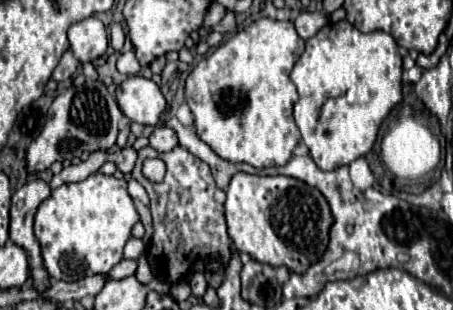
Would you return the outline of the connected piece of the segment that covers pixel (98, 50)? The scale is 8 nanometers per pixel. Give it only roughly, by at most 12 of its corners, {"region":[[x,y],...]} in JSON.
{"region":[[96,16],[68,30],[70,50],[80,62],[100,58],[108,32]]}

